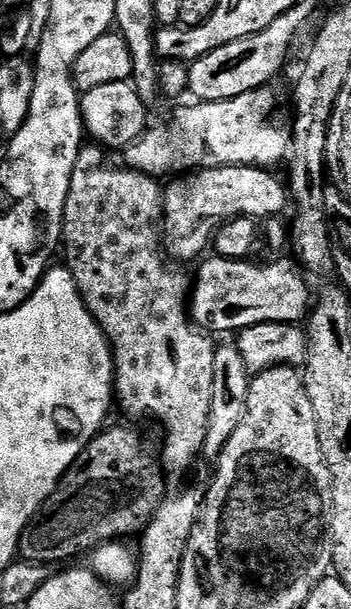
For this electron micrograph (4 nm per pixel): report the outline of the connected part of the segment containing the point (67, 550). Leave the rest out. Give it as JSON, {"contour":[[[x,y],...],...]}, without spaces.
{"contour":[[[108,429],[98,432],[86,445],[71,468],[61,476],[52,493],[46,497],[36,515],[29,520],[19,546],[20,556],[24,560],[38,563],[65,561],[76,553],[86,554],[97,546],[104,545],[106,541],[129,539],[125,537],[132,533],[133,536],[140,534],[149,518],[161,506],[163,492],[161,493],[161,477],[157,474],[158,462],[149,458],[144,439],[133,429]]]}

